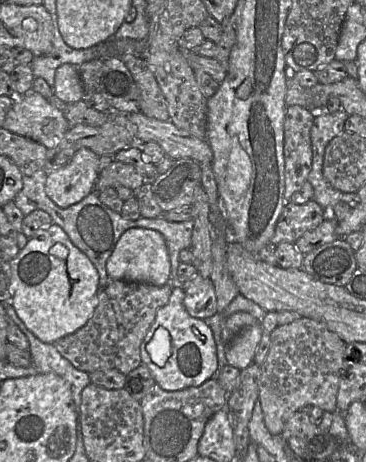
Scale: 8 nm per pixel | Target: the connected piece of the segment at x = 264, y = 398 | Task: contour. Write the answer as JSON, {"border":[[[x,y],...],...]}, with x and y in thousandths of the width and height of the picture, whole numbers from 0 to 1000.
{"border":[[[836,686],[760,703],[740,719],[738,755],[710,792],[708,823],[708,870],[740,939],[765,942],[790,903],[836,877],[923,892],[921,853],[945,747],[888,701]]]}

